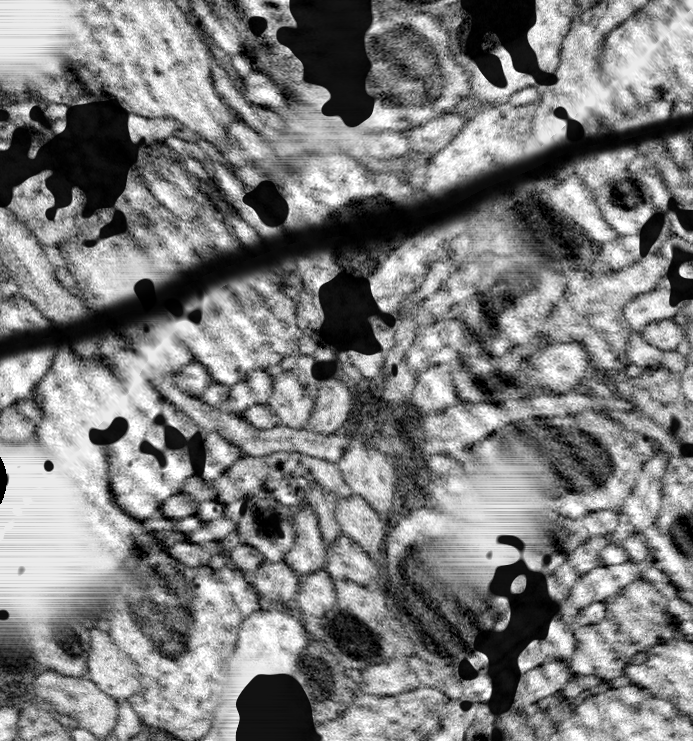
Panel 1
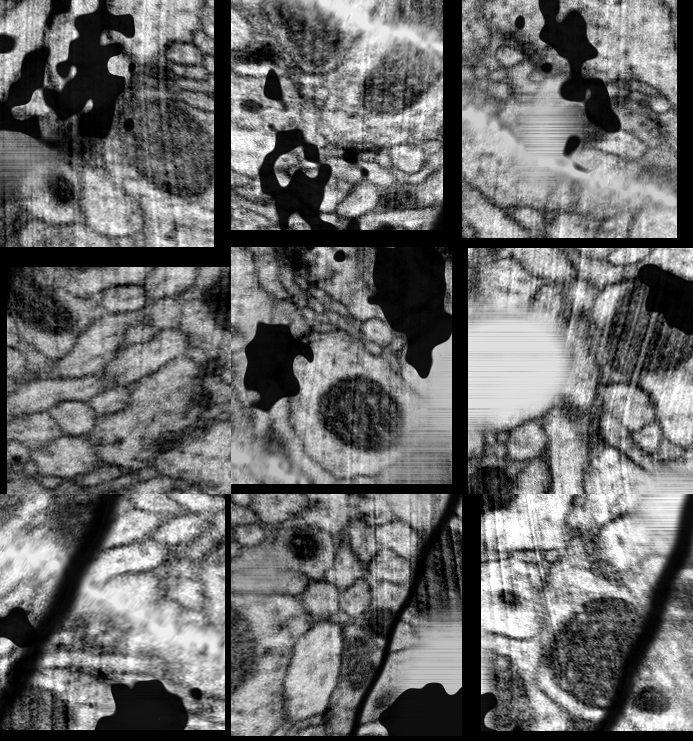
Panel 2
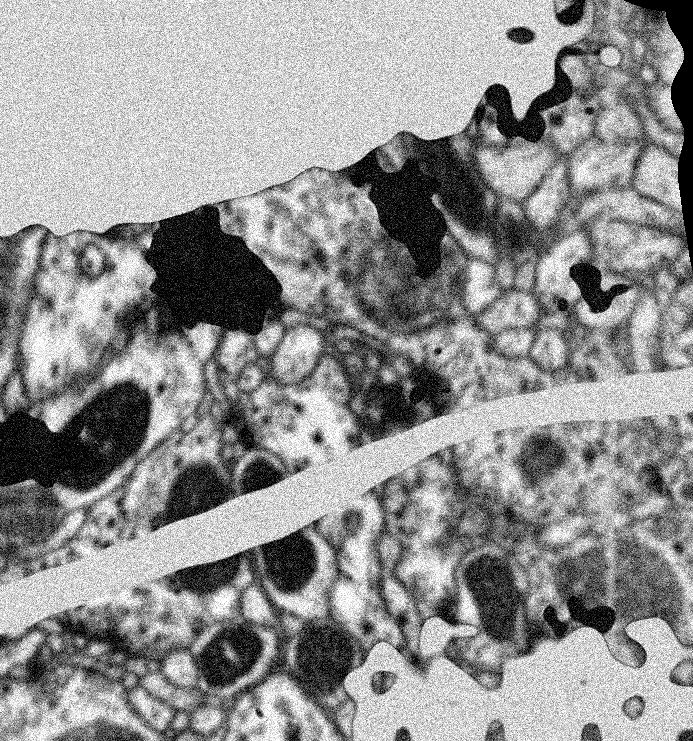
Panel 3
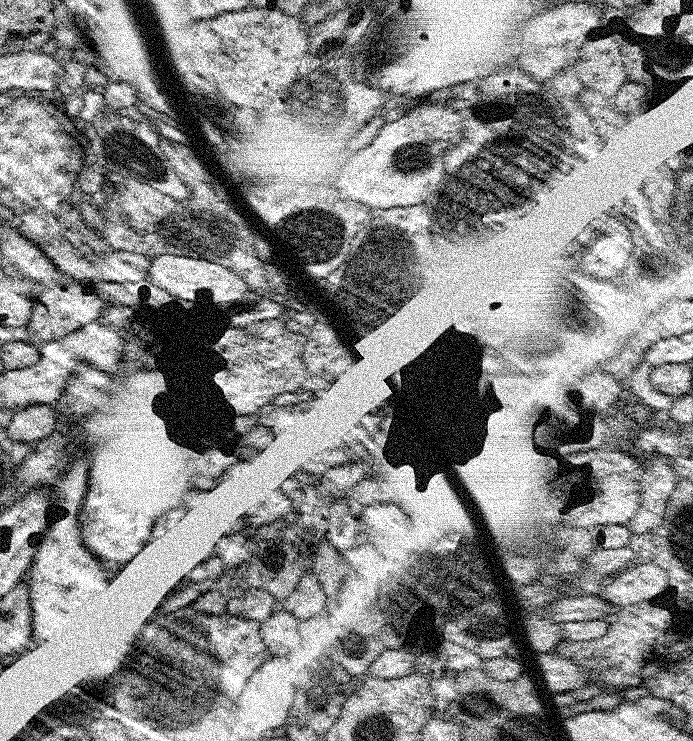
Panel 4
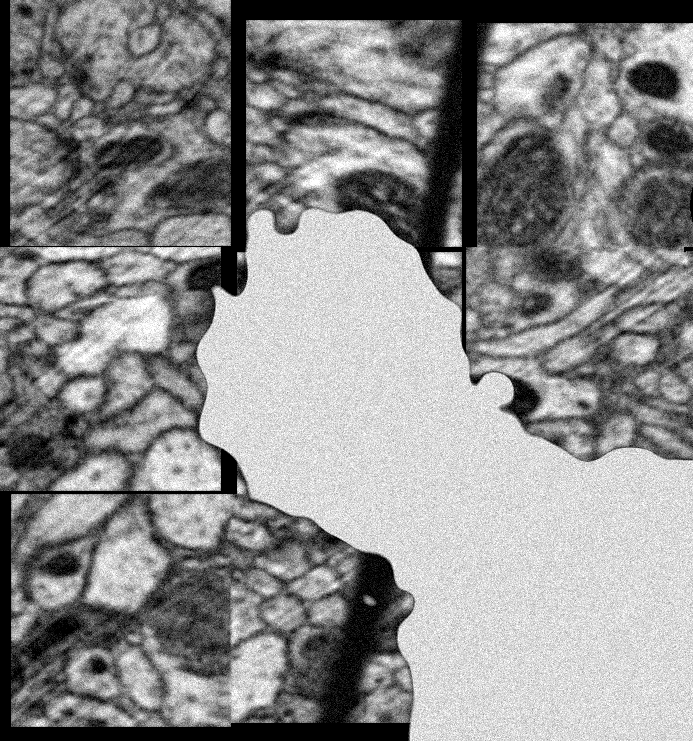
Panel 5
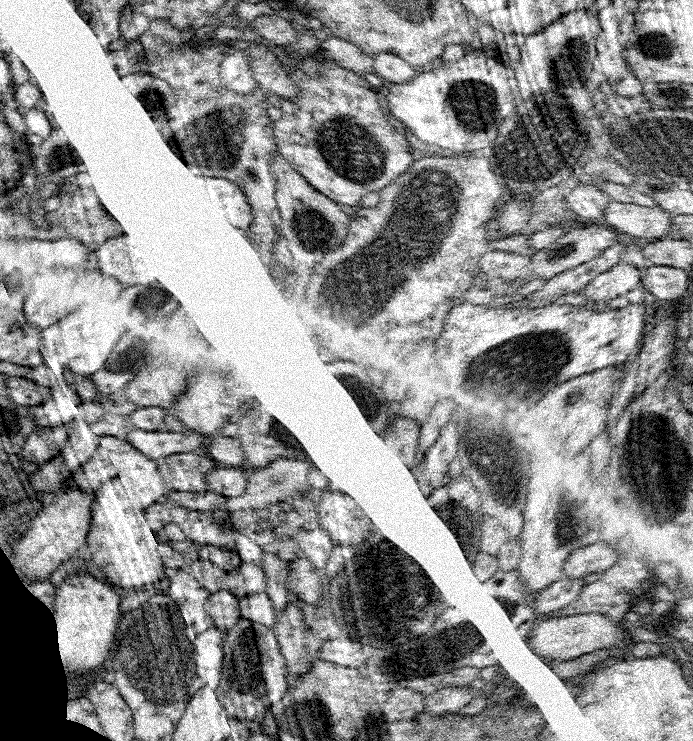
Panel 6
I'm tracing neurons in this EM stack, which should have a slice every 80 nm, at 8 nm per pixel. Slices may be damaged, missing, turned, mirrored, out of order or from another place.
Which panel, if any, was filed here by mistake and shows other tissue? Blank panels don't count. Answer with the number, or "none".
3

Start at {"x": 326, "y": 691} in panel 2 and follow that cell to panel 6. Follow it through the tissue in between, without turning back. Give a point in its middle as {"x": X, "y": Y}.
{"x": 213, "y": 714}

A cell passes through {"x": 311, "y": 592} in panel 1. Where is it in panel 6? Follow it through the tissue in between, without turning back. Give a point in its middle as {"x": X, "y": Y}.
{"x": 258, "y": 608}

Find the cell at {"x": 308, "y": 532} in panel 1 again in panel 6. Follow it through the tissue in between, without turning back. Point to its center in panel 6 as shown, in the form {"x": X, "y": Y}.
{"x": 249, "y": 580}

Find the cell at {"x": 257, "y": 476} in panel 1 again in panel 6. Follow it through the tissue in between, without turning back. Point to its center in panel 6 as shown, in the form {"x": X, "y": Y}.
{"x": 228, "y": 481}

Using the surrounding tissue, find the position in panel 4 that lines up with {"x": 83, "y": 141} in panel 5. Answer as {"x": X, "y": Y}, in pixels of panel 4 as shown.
{"x": 89, "y": 122}

